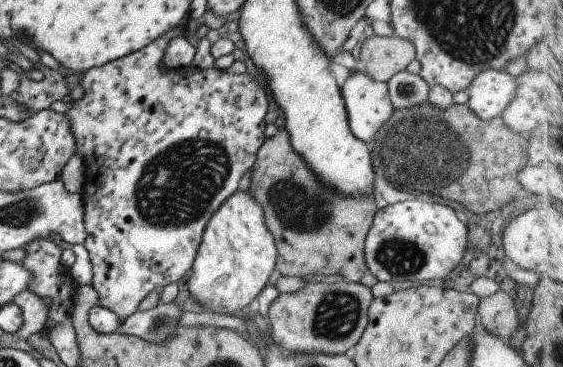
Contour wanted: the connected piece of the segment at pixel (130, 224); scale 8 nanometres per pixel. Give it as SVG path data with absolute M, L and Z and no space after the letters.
M181 24L176 29L172 29L172 31L168 31L166 35L162 35L162 37L158 37L156 41L152 41L150 45L146 45L141 50L135 51L134 53L125 55L124 57L120 57L120 59L114 59L114 61L110 61L105 63L104 65L92 67L85 72L82 73L80 87L83 89L83 95L80 99L76 101L72 101L72 106L66 111L66 117L68 117L68 121L70 121L70 131L72 131L72 135L74 135L74 141L76 141L76 145L74 145L74 155L78 155L82 161L82 165L84 166L84 185L81 187L81 191L79 192L82 203L84 215L82 217L82 221L84 224L85 231L85 239L81 243L84 246L84 249L88 252L88 257L91 263L92 276L90 281L90 287L94 289L94 293L96 293L96 297L98 298L98 305L100 307L106 307L112 315L116 315L118 317L118 321L120 321L120 325L126 321L127 317L130 317L132 313L136 311L136 307L138 307L138 303L140 303L141 299L144 299L152 289L156 287L156 285L160 285L160 287L164 287L164 285L168 285L168 283L174 283L178 281L182 275L188 271L188 268L191 267L191 263L193 262L195 253L200 245L202 233L204 227L206 227L206 223L210 221L210 217L214 215L214 211L232 195L232 192L235 191L236 187L238 187L238 181L240 181L240 177L251 168L254 163L256 152L260 149L260 147L264 144L264 115L268 111L268 91L266 91L266 86L263 84L263 80L261 76L256 73L256 69L253 68L253 73L243 72L239 75L232 75L232 73L228 73L225 69L216 68L216 66L208 67L207 69L197 68L195 66L188 67L178 67L178 69L170 69L161 67L160 59L162 59L162 55L164 55L164 49L166 49L166 45L168 45L168 41L172 39L172 37L176 37L178 35L182 35L184 31L185 24Z

